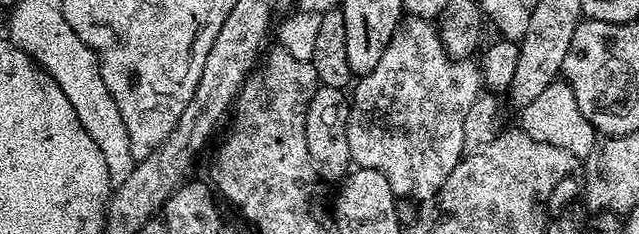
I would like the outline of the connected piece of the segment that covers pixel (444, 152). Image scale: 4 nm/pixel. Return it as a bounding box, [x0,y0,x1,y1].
[347,16,483,199]

